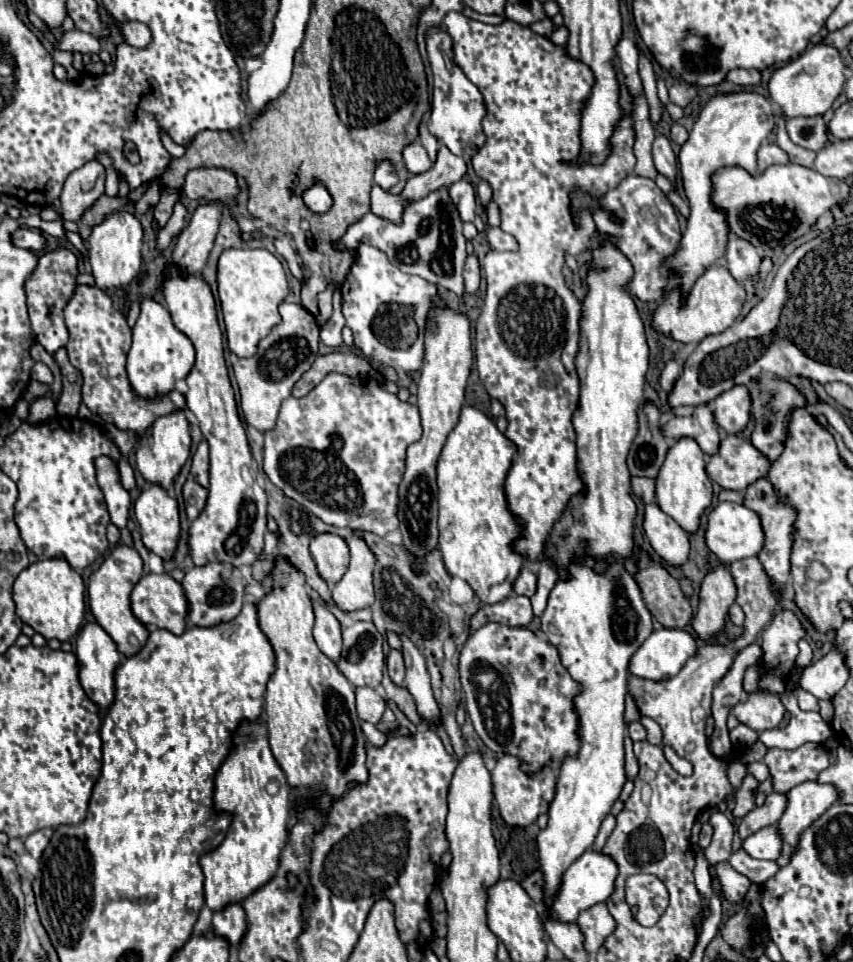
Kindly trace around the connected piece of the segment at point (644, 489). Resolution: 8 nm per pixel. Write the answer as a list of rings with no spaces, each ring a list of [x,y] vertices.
[[[633,477],[631,479],[631,487],[633,487],[633,495],[643,499],[645,503],[653,503],[655,501],[655,479],[649,477]]]

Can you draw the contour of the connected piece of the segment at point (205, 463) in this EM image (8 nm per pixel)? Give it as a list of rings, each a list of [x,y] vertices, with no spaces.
[[[201,441],[197,445],[197,451],[193,455],[193,463],[191,463],[191,475],[195,477],[195,481],[203,487],[207,487],[207,479],[209,479],[209,449],[207,443]]]

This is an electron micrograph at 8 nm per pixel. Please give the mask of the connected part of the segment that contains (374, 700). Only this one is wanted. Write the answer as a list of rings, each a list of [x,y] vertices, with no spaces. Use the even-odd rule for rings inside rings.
[[[357,687],[355,695],[357,695],[357,713],[359,713],[359,717],[363,721],[369,721],[369,723],[377,725],[383,717],[383,711],[385,711],[383,697],[377,695],[369,687]]]

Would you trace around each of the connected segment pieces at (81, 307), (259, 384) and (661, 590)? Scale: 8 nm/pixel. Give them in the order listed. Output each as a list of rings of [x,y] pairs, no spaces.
[[[79,285],[69,305],[65,307],[65,325],[69,329],[67,353],[71,365],[81,371],[81,397],[93,415],[121,431],[135,431],[137,435],[143,435],[157,417],[185,407],[185,397],[177,389],[153,399],[143,399],[133,391],[125,371],[125,357],[131,347],[131,327],[127,325],[125,313],[113,305],[105,291]]]
[[[281,303],[279,313],[283,321],[277,327],[273,327],[271,333],[259,343],[257,353],[249,359],[239,359],[237,365],[233,367],[239,385],[243,417],[247,425],[255,427],[261,433],[275,427],[281,401],[285,401],[291,395],[293,385],[305,371],[311,369],[317,357],[319,325],[315,317],[307,309],[295,303]]]
[[[641,553],[637,583],[647,609],[663,627],[683,629],[689,625],[691,605],[677,579],[673,579],[665,567],[653,563],[645,553]]]

